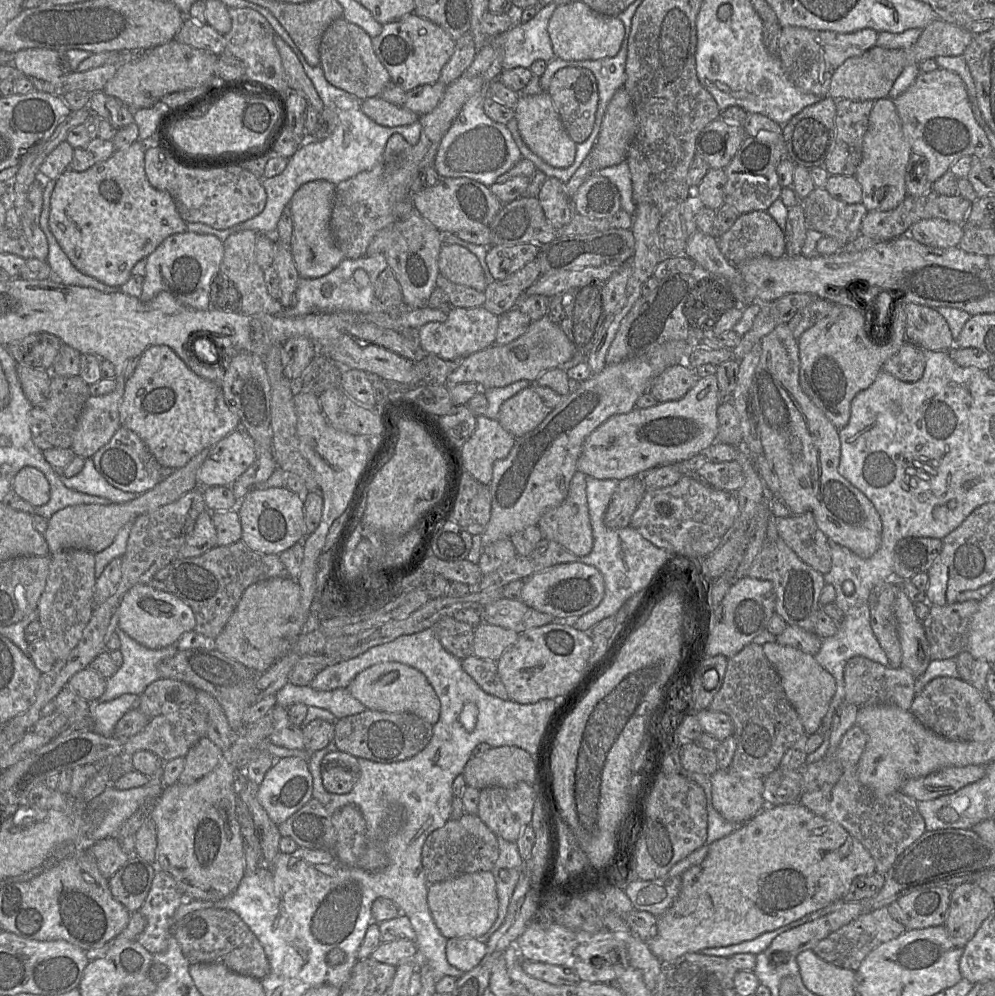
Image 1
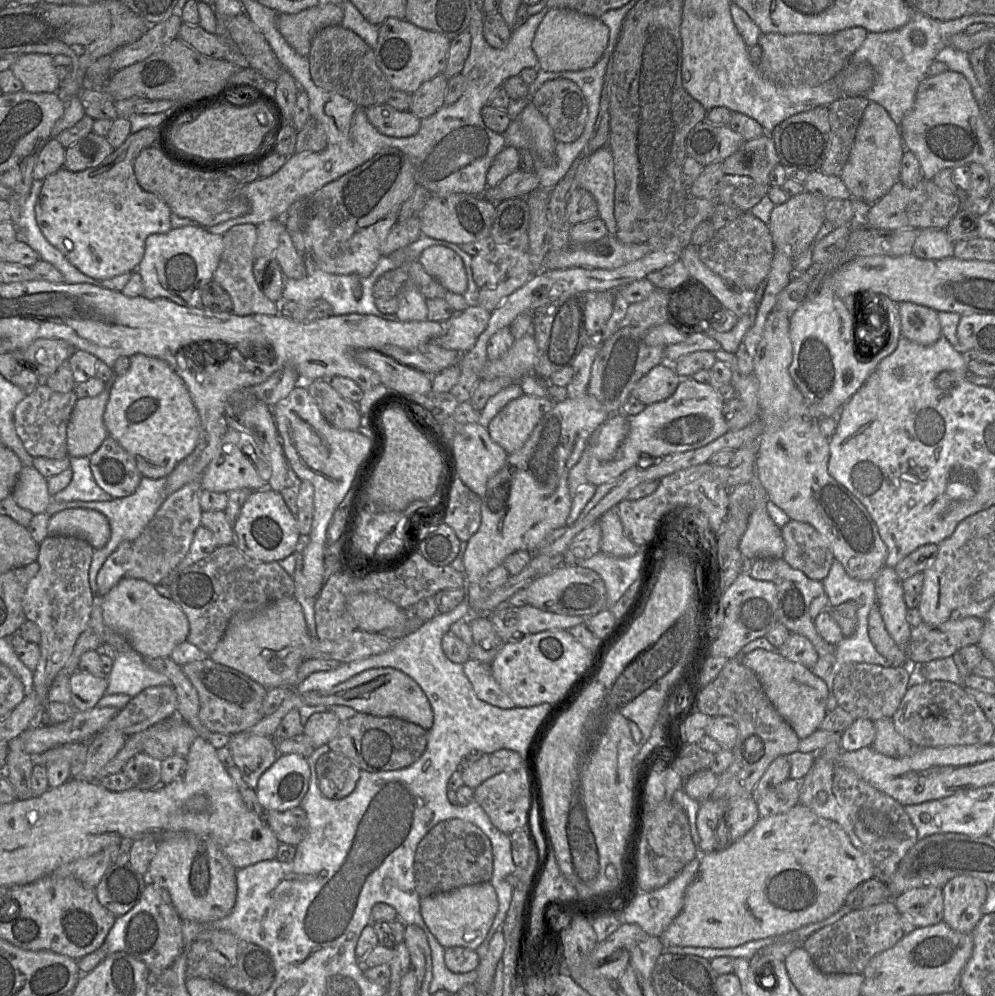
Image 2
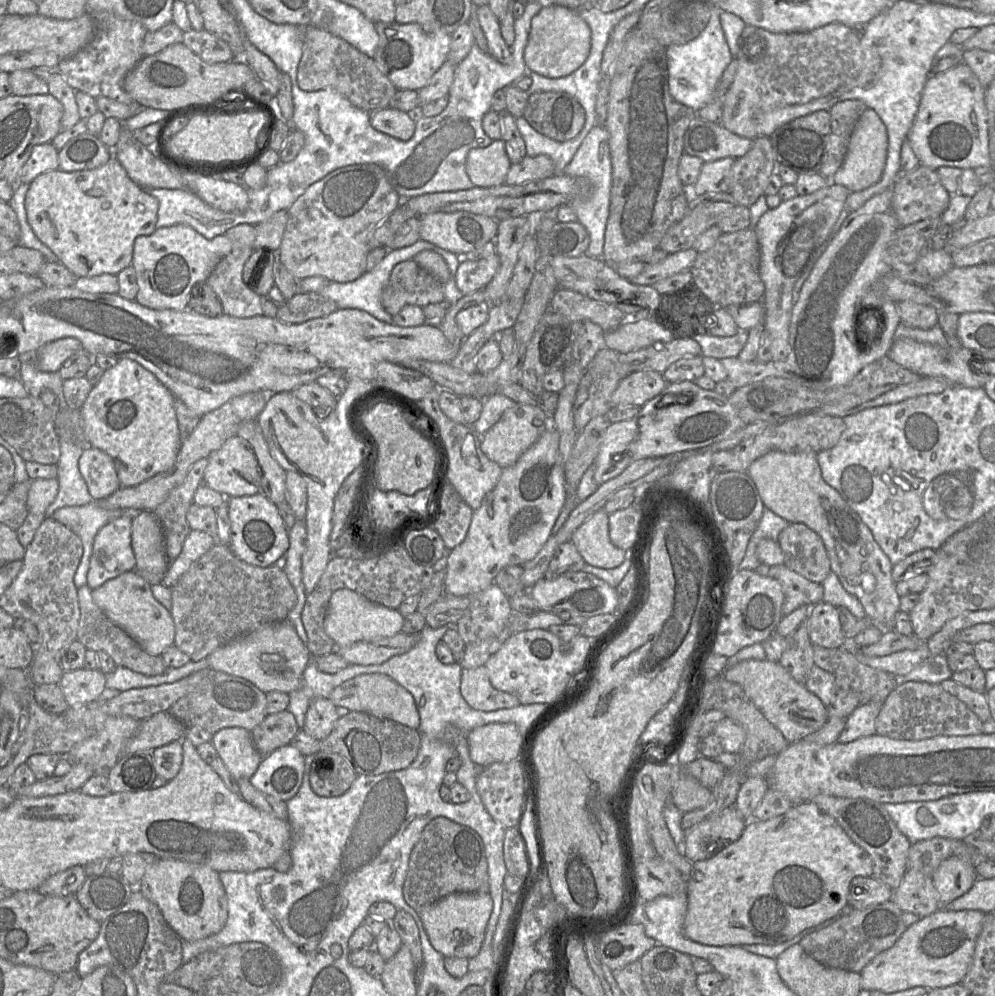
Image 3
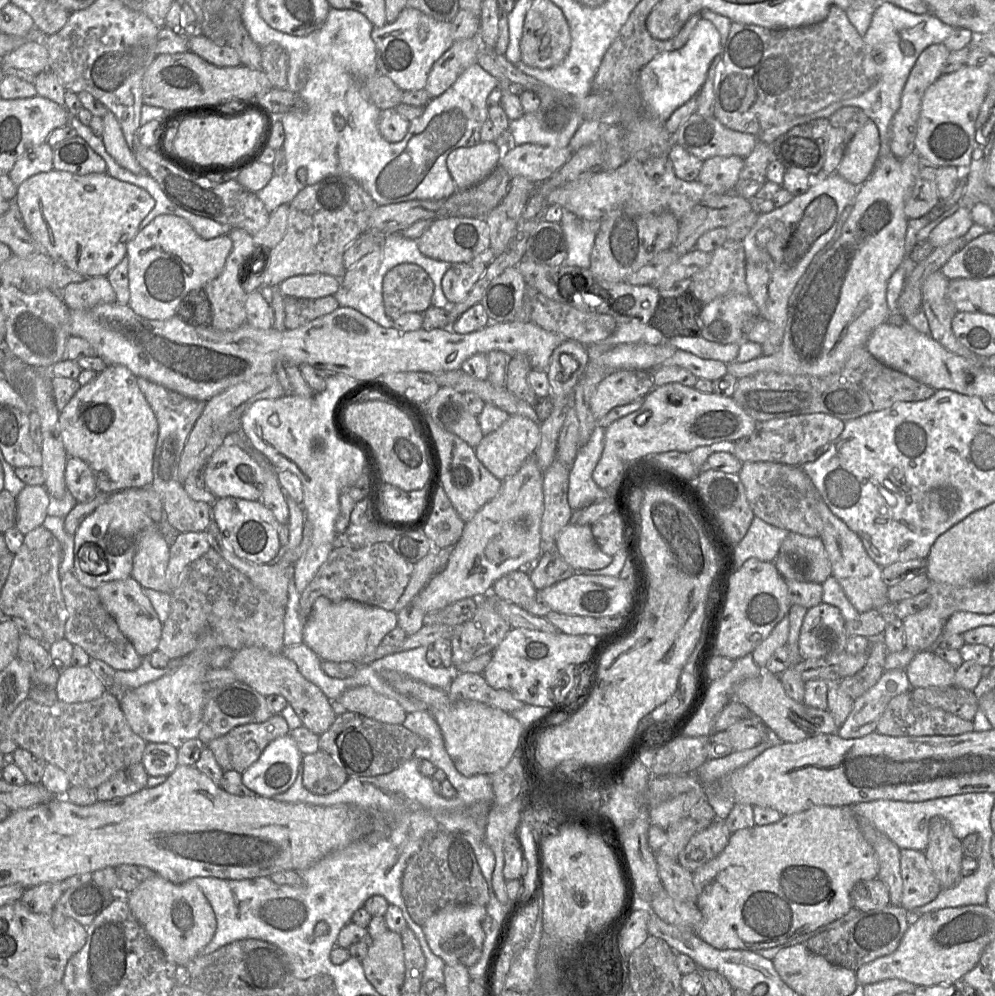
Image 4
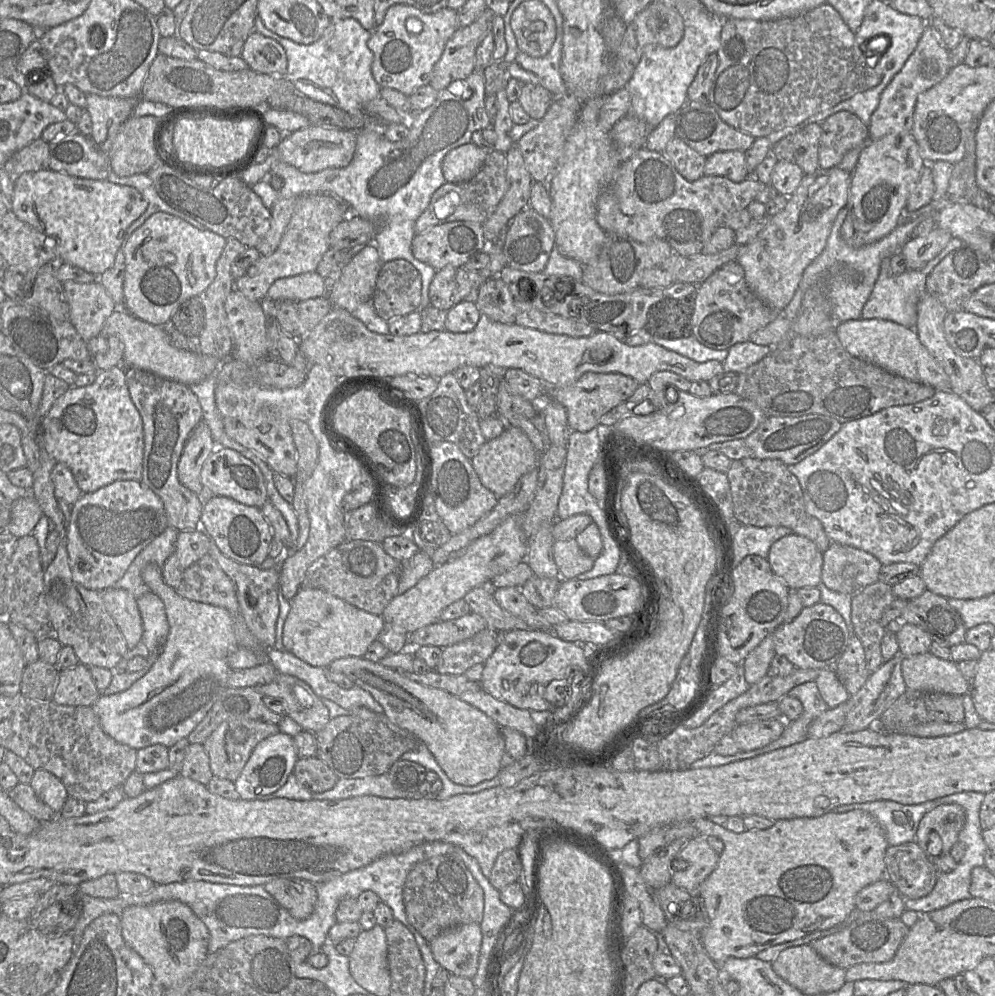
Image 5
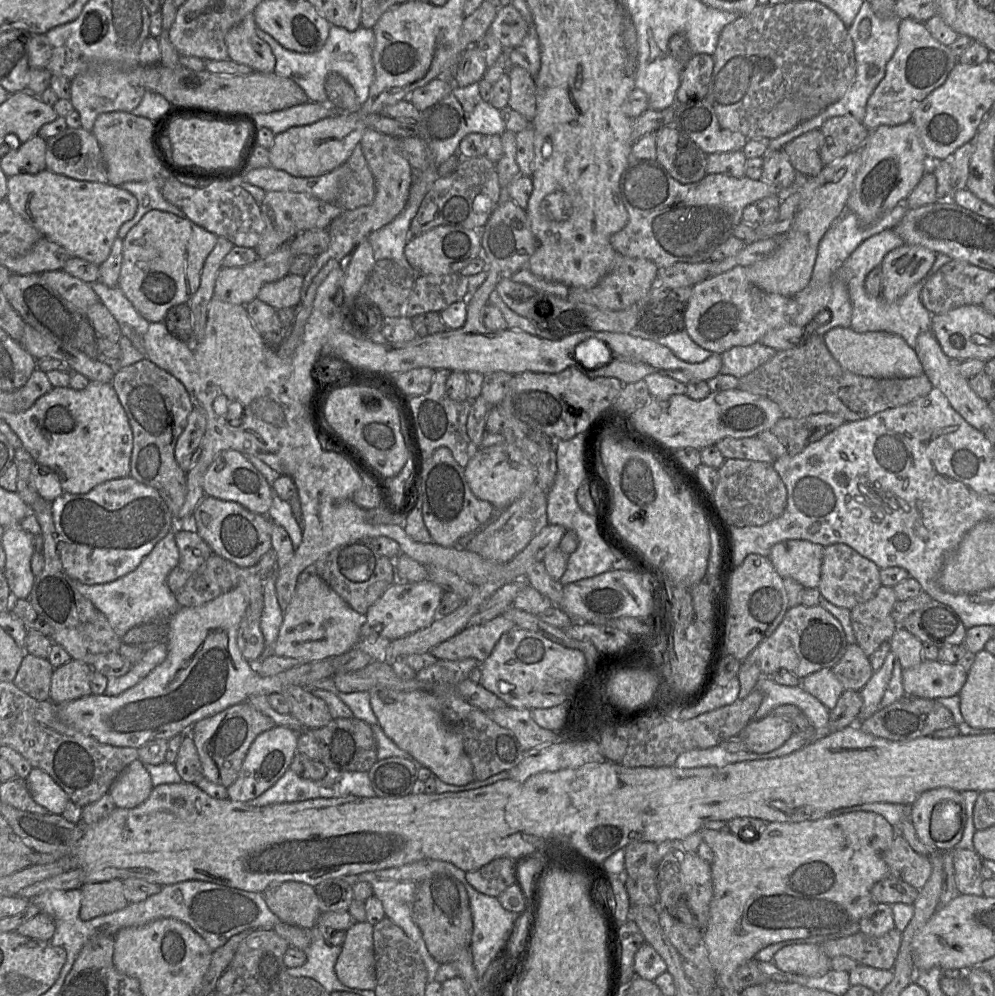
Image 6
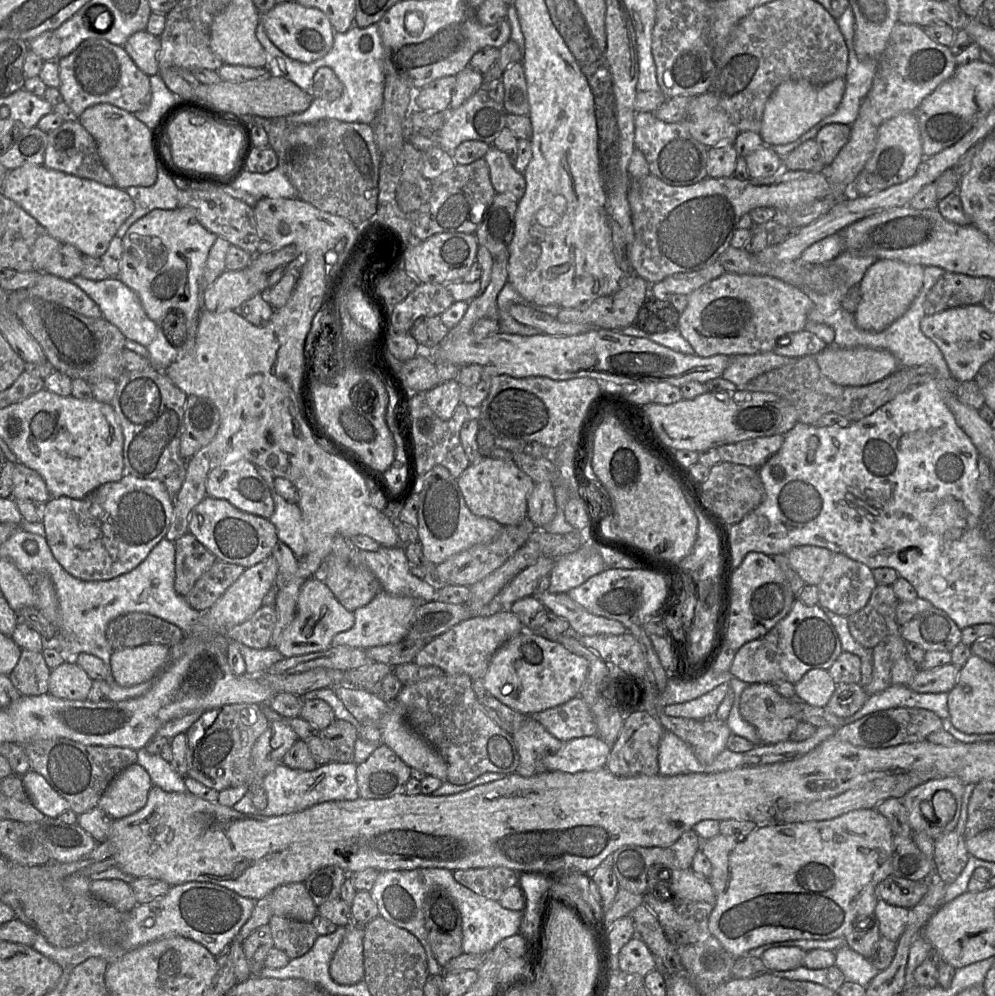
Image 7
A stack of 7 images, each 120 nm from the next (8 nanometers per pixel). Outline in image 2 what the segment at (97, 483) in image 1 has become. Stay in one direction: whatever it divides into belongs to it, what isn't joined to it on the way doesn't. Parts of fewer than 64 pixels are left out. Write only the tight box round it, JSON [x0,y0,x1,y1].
[52,457,113,501]

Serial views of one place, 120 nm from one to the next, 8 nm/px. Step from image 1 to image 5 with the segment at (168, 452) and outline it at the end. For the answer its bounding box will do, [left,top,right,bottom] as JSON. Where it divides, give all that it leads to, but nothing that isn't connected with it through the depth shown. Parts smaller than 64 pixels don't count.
[41,365,143,494]

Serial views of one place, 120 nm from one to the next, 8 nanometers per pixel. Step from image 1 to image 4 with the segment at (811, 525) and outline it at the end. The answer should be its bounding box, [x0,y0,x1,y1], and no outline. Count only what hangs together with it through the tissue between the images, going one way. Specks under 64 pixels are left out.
[780,532,832,584]

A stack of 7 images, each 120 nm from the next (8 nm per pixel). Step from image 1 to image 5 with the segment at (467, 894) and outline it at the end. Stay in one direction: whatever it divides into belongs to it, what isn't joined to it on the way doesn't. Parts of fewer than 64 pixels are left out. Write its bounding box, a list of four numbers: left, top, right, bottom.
[429,923,482,979]

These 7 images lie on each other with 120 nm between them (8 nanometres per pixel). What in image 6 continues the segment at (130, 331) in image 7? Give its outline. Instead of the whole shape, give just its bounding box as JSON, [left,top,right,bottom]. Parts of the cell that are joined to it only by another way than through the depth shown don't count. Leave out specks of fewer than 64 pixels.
[88,281,150,336]

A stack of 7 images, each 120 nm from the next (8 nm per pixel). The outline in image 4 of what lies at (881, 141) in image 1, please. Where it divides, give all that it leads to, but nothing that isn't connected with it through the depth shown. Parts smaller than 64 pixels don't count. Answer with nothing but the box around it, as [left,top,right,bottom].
[836,119,879,186]

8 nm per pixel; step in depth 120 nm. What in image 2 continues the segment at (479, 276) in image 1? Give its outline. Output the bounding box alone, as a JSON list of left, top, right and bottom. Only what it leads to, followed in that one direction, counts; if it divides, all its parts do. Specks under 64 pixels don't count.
[417,246,467,294]

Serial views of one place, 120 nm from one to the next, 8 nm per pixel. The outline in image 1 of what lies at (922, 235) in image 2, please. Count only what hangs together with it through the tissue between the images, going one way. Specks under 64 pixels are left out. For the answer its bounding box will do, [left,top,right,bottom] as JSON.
[909,218,965,249]

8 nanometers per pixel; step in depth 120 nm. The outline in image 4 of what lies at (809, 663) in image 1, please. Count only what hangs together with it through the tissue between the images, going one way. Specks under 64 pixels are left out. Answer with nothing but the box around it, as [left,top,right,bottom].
[732,671,838,742]

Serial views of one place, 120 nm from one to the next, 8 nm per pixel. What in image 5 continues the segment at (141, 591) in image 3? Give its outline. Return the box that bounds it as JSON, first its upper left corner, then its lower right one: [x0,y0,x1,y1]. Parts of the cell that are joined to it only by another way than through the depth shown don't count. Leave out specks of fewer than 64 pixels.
[100,588,143,648]

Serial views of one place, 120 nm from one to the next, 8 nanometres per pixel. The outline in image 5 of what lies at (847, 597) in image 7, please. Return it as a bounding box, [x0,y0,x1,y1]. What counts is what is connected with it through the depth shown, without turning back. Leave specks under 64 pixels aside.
[821,542,882,595]

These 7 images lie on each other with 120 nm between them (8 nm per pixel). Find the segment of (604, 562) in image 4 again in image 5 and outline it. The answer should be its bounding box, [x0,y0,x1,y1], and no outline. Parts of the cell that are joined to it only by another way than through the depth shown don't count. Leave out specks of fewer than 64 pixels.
[553,539,595,580]

